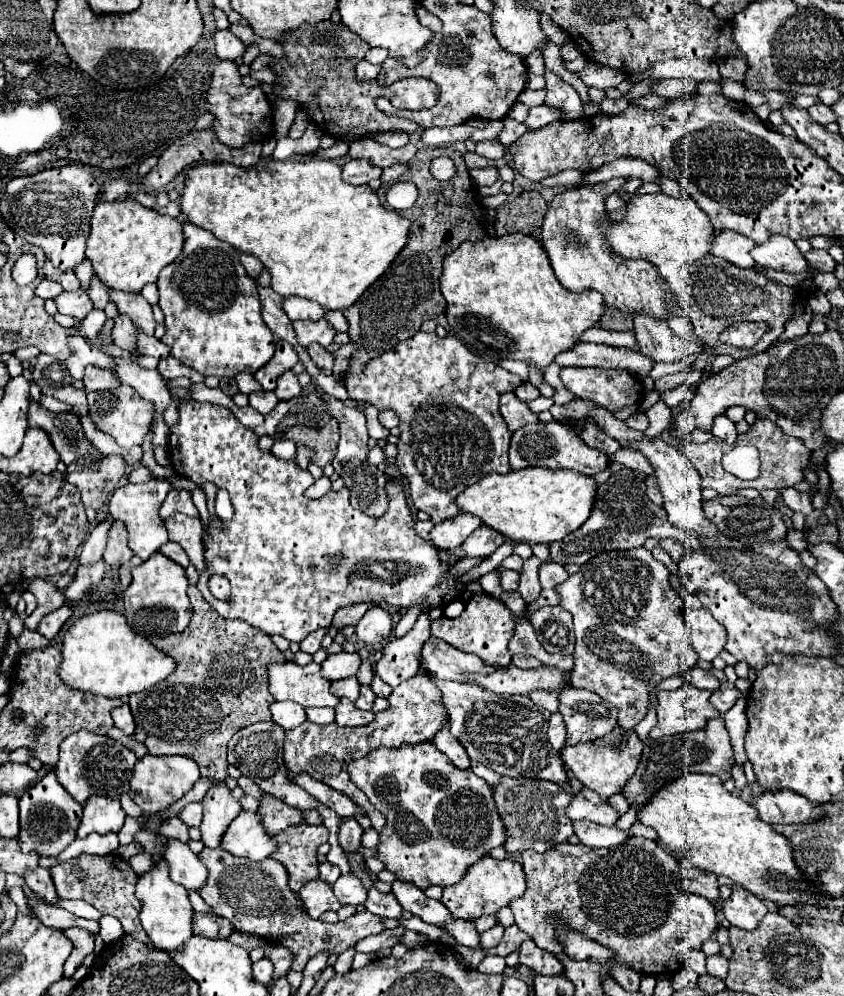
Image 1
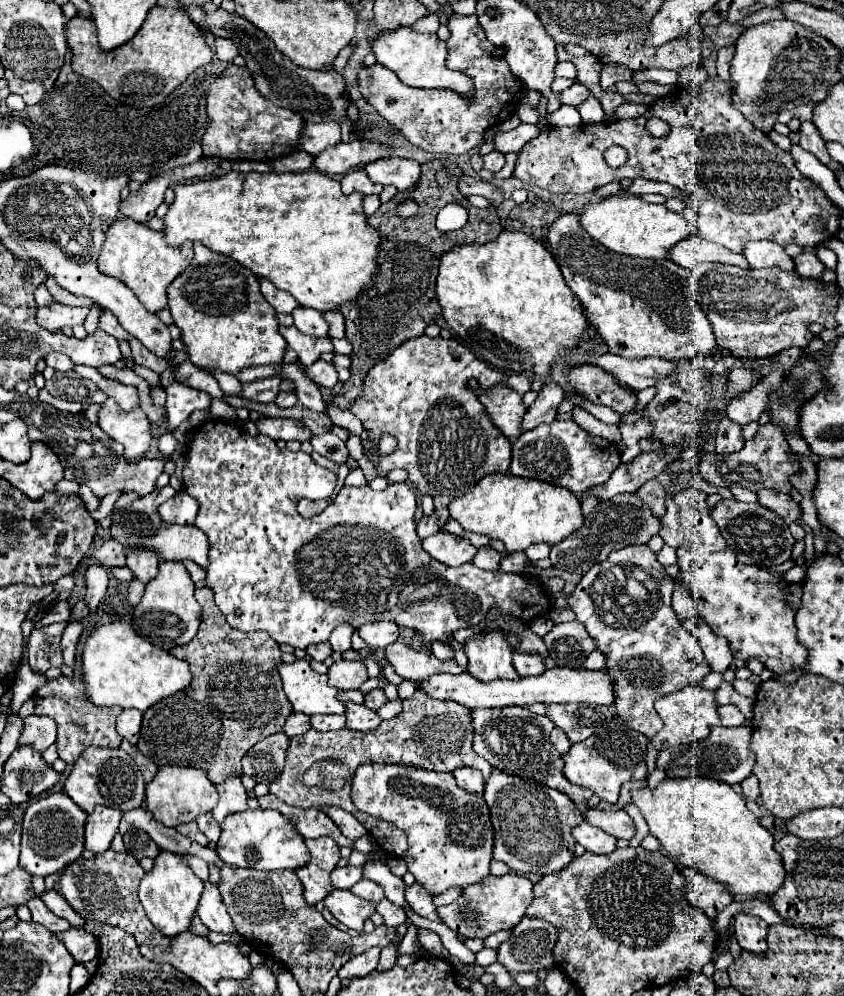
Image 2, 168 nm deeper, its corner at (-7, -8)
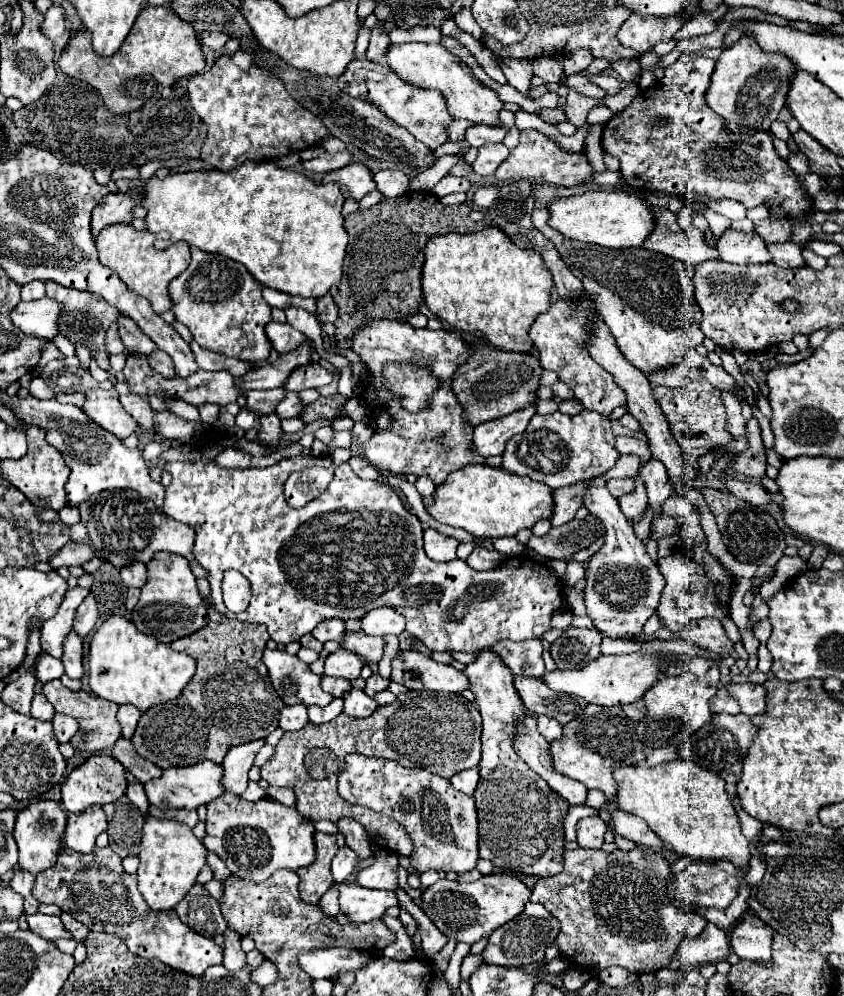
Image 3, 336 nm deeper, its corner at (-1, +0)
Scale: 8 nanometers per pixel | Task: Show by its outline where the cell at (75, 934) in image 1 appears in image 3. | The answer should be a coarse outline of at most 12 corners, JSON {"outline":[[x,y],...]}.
{"outline":[[27,915],[29,929],[45,939],[71,939],[59,917]]}

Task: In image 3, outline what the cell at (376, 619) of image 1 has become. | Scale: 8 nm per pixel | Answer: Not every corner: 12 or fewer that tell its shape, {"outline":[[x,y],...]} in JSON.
{"outline":[[391,607],[361,619],[367,635],[401,635],[405,619]]}

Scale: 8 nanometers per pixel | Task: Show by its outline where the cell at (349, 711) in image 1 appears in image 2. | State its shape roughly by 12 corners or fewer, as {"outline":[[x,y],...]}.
{"outline":[[347,703],[347,729],[373,731],[381,717],[365,705]]}

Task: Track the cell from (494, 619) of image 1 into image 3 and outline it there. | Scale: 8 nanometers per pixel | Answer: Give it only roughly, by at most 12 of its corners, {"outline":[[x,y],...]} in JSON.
{"outline":[[499,655],[463,673],[483,717],[479,857],[563,871],[569,805],[513,747],[525,707]]}

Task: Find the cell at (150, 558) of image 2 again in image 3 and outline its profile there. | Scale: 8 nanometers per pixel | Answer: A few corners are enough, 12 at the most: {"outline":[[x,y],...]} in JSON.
{"outline":[[143,563],[123,567],[121,579],[127,587],[147,583]]}

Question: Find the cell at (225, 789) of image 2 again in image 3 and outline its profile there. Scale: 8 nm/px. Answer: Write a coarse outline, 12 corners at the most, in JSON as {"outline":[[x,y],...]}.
{"outline":[[263,739],[231,747],[223,759],[223,785],[241,795]]}

